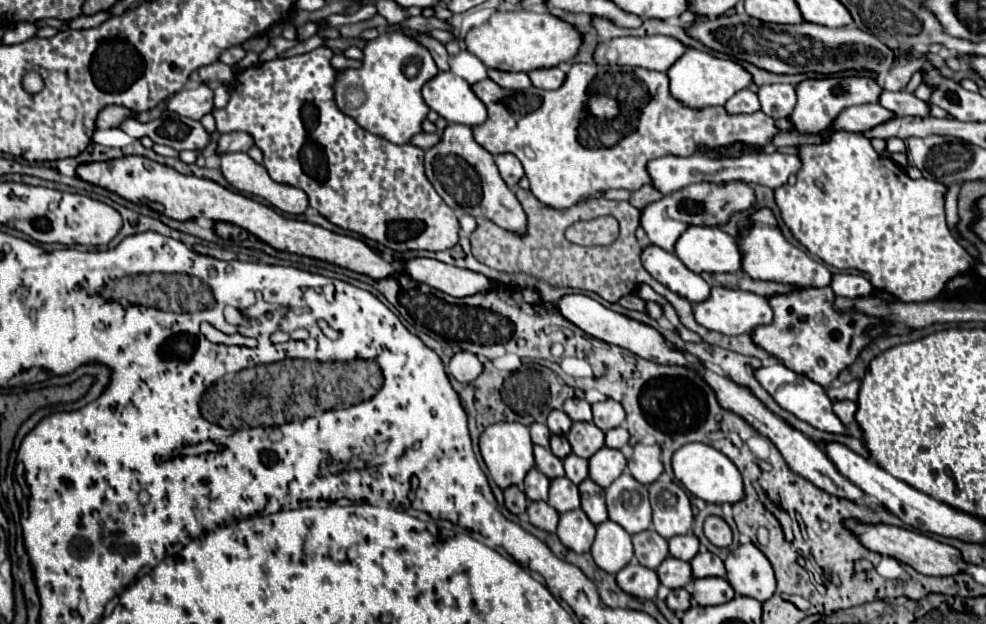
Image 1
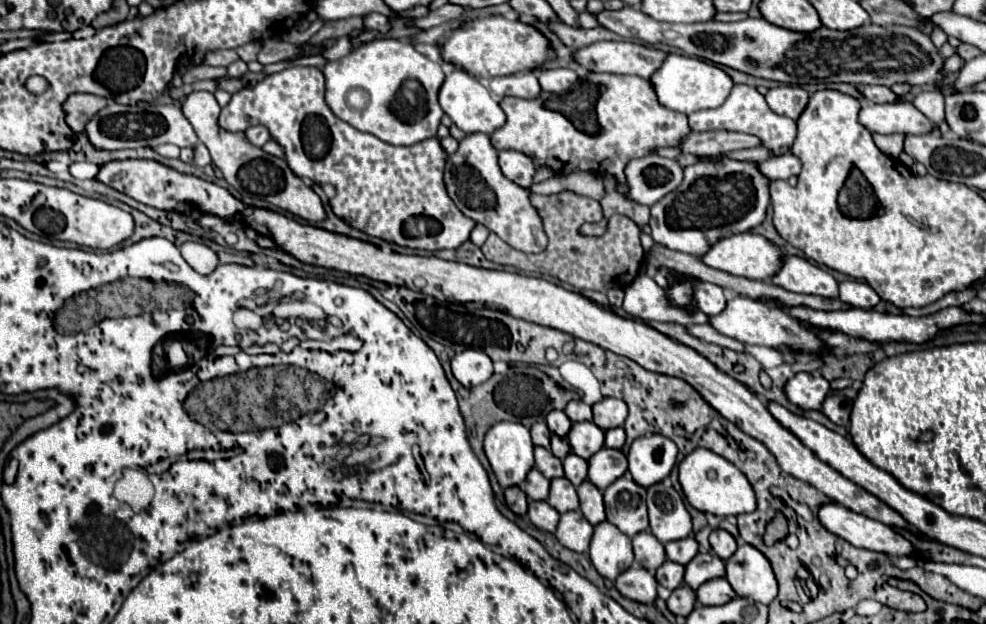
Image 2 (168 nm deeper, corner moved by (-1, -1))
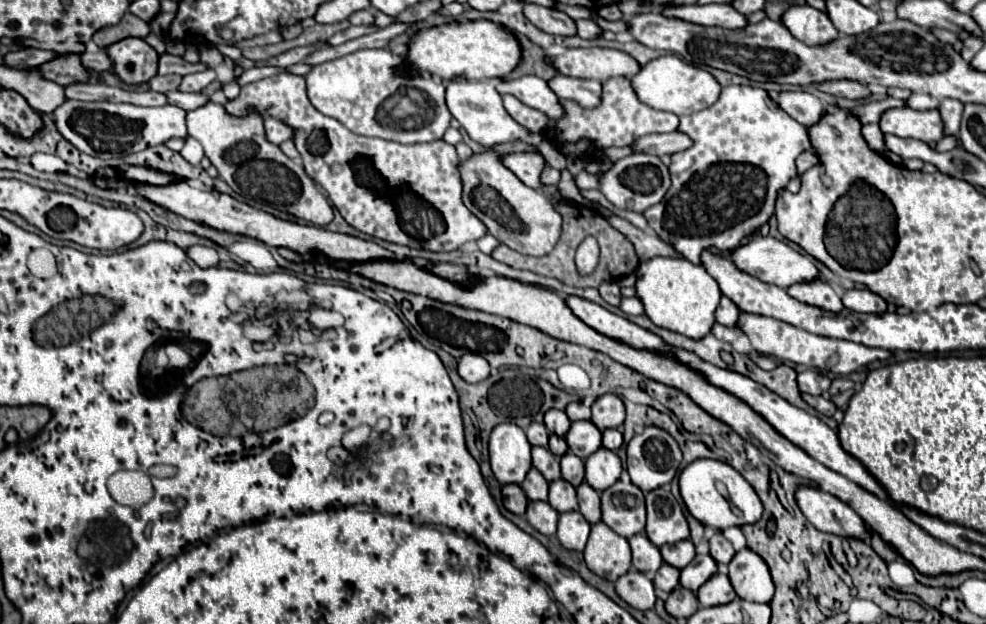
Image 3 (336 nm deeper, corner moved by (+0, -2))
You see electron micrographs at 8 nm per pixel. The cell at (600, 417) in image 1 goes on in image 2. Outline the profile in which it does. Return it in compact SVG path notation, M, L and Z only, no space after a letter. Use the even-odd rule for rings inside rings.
M602 398L598 404L592 406L592 410L594 410L594 424L600 426L602 430L622 426L628 416L628 406L624 404L624 400L618 398Z

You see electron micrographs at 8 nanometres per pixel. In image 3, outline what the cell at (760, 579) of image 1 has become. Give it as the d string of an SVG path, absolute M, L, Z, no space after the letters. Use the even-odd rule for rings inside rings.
M741 549L729 563L729 581L735 593L745 601L769 603L773 599L773 581L767 563L751 549Z

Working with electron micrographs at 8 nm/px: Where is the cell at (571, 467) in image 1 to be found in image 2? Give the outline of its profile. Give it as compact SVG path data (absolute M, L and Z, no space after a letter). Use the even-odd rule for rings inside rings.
M570 452L570 454L562 460L562 464L564 464L566 478L568 478L574 486L580 486L580 484L586 480L586 476L588 476L588 462L586 462L584 458L580 458L580 456L576 456L574 452Z

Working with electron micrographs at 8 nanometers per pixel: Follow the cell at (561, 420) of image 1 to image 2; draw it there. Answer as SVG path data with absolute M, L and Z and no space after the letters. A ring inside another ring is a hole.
M552 410L552 412L546 416L546 420L548 420L548 428L550 428L554 434L558 434L560 438L564 438L564 436L570 432L572 422L570 422L570 418L568 418L562 410Z

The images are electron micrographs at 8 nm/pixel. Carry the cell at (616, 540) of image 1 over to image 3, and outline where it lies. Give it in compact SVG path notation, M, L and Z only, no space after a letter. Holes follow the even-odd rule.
M603 521L591 527L591 537L583 555L587 567L607 581L617 581L631 567L631 549L627 539L619 537Z

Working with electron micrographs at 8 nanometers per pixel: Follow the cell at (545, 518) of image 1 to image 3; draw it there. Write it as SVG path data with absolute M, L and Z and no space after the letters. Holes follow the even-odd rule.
M529 501L529 505L527 505L527 521L539 533L555 535L557 519L559 519L559 513L555 509L551 509L549 503L545 503L545 501Z

